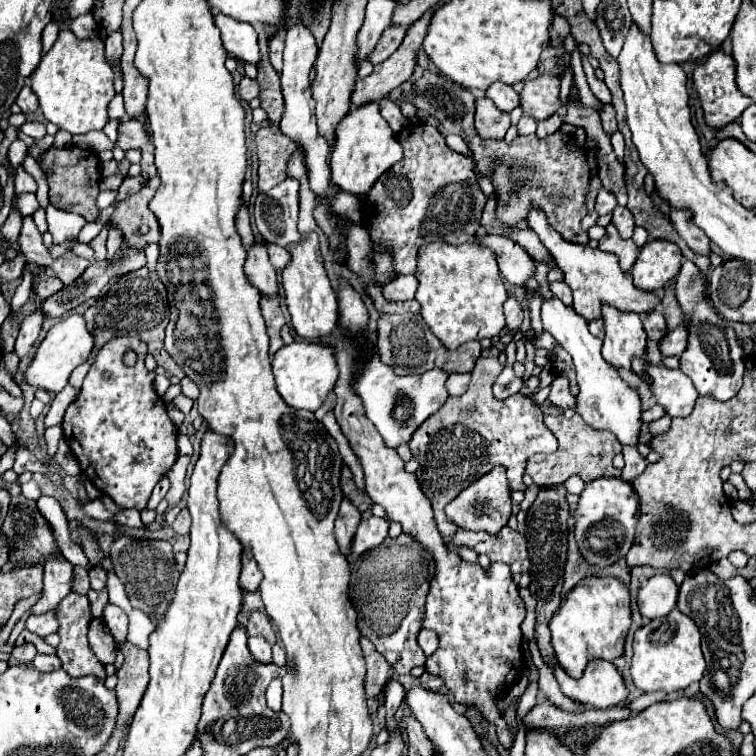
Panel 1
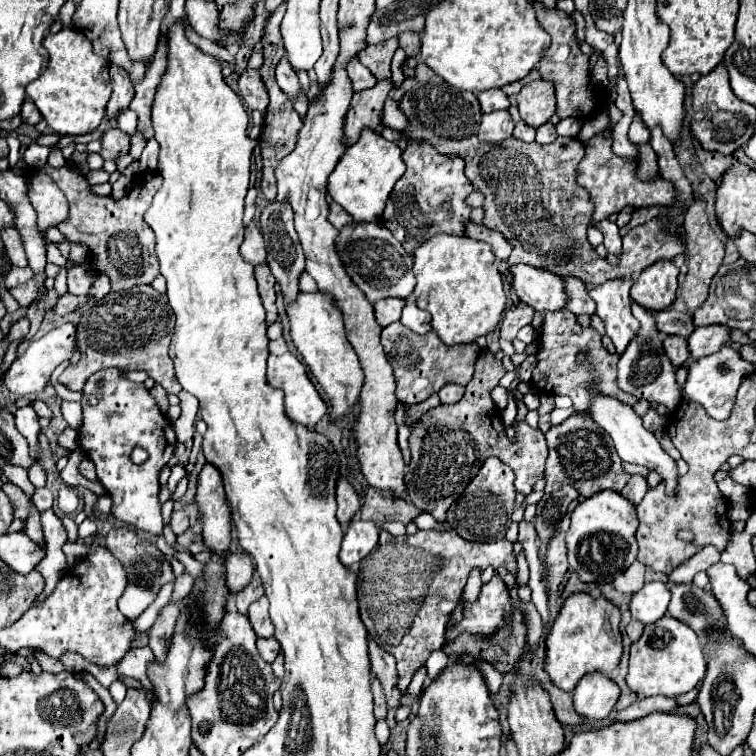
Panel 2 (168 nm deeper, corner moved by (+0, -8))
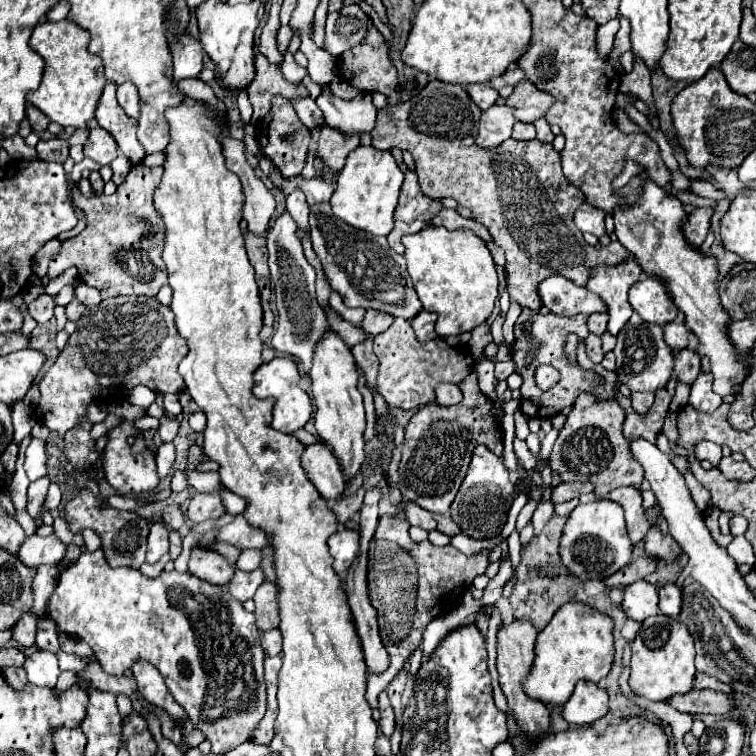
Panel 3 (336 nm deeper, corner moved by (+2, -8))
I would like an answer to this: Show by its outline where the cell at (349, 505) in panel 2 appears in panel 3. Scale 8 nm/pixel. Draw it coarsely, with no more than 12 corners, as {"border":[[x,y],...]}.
{"border":[[321,442],[301,462],[325,500],[343,496],[345,476]]}

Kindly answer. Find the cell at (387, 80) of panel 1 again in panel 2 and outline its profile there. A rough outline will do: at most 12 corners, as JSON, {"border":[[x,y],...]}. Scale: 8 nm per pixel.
{"border":[[383,80],[353,94],[343,132],[347,146],[365,128],[381,124],[379,112],[393,88]]}

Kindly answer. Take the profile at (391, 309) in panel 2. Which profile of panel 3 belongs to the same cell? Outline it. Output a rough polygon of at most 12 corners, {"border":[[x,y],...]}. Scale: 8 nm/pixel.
{"border":[[367,310],[363,330],[381,334],[395,318]]}

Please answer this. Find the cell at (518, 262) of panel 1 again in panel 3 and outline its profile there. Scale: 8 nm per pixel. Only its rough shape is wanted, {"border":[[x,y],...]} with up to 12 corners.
{"border":[[565,276],[537,286],[541,304],[559,316],[603,312],[605,304]]}

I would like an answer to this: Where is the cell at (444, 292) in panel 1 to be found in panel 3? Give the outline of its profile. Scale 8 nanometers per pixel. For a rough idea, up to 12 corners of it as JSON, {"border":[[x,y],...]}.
{"border":[[471,230],[403,238],[407,270],[435,332],[481,326],[497,270]]}

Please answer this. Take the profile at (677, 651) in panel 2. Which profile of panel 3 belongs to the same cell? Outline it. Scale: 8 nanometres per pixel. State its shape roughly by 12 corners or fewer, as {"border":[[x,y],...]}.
{"border":[[665,614],[631,644],[629,686],[649,700],[693,688],[693,638]]}

